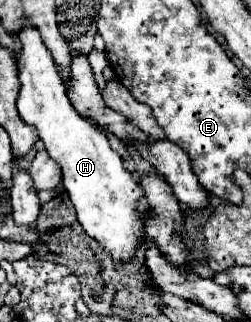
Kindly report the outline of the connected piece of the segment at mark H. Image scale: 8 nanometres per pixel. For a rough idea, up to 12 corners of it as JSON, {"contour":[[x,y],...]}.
{"contour":[[17,33],[17,109],[61,165],[77,219],[115,263],[145,241],[137,175]]}

